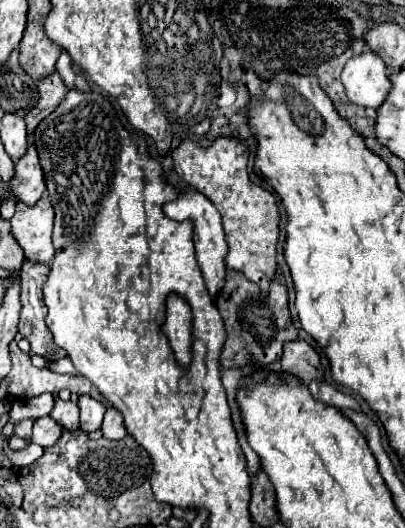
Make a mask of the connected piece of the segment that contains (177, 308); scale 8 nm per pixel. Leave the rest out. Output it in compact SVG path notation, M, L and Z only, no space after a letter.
M168 296L164 334L176 352L176 360L186 368L192 360L192 312L180 296Z

